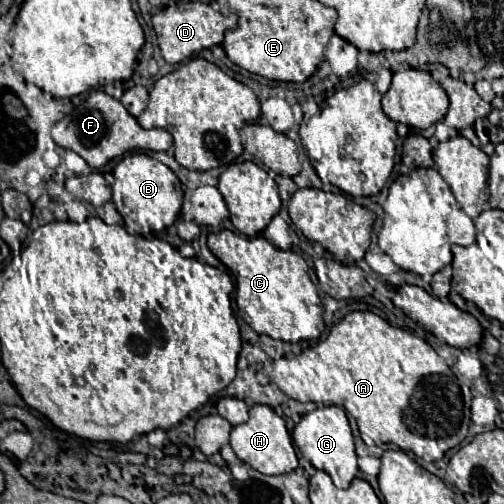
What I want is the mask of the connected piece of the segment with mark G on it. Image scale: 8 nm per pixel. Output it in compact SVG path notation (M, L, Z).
M322 406L304 414L292 432L292 440L298 446L300 454L318 470L330 474L332 482L338 488L348 488L350 482L358 476L358 456L354 450L354 436L348 424L348 416L344 408L338 406Z

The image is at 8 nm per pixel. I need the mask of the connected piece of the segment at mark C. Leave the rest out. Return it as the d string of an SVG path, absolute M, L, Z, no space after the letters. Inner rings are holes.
M232 230L210 234L208 248L234 274L236 304L252 330L290 344L300 340L318 340L324 330L324 306L308 276L308 264L300 254L292 250L284 252L264 238L238 236Z

